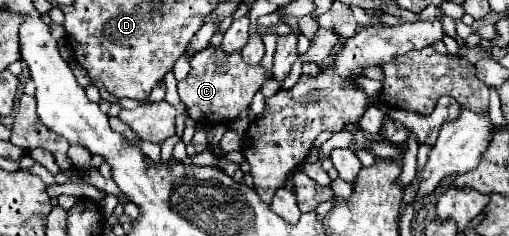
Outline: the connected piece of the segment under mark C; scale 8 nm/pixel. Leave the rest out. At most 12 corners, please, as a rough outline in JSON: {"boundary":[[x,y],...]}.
{"boundary":[[205,48],[177,84],[195,122],[227,122],[265,82],[261,64]]}

